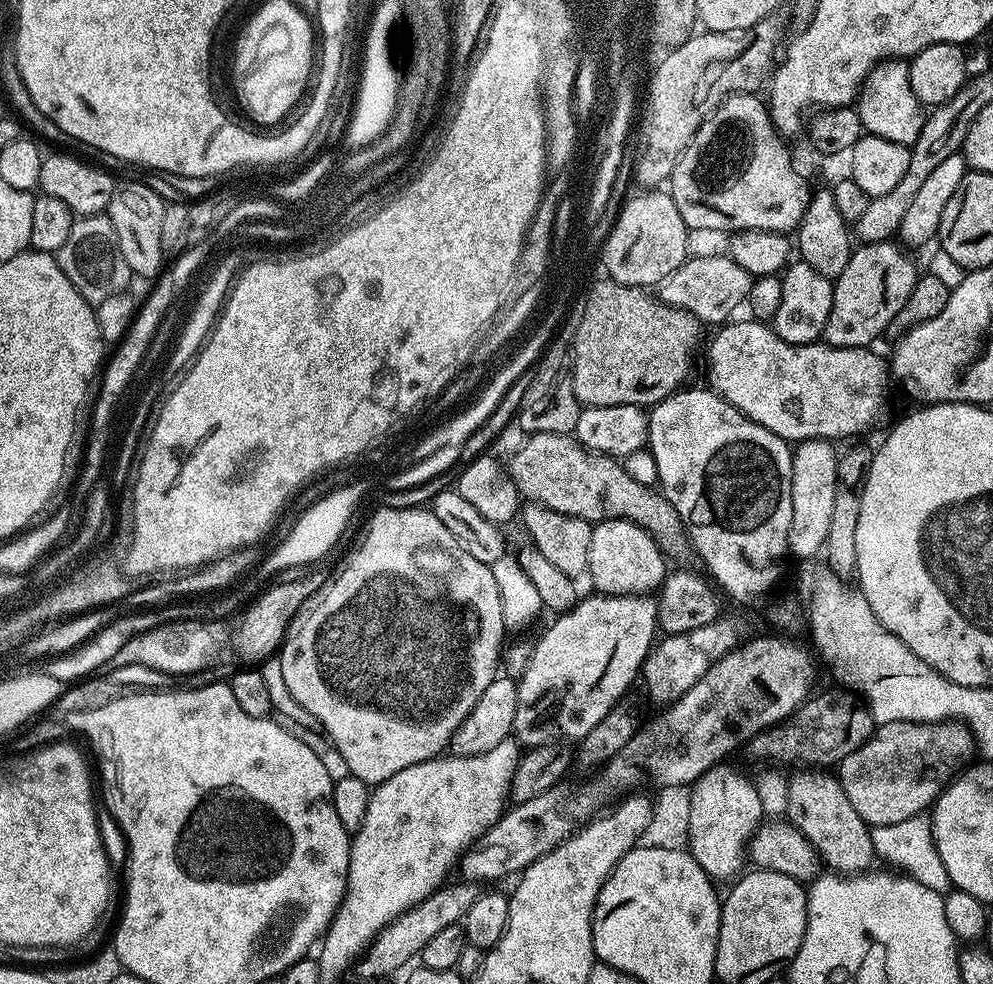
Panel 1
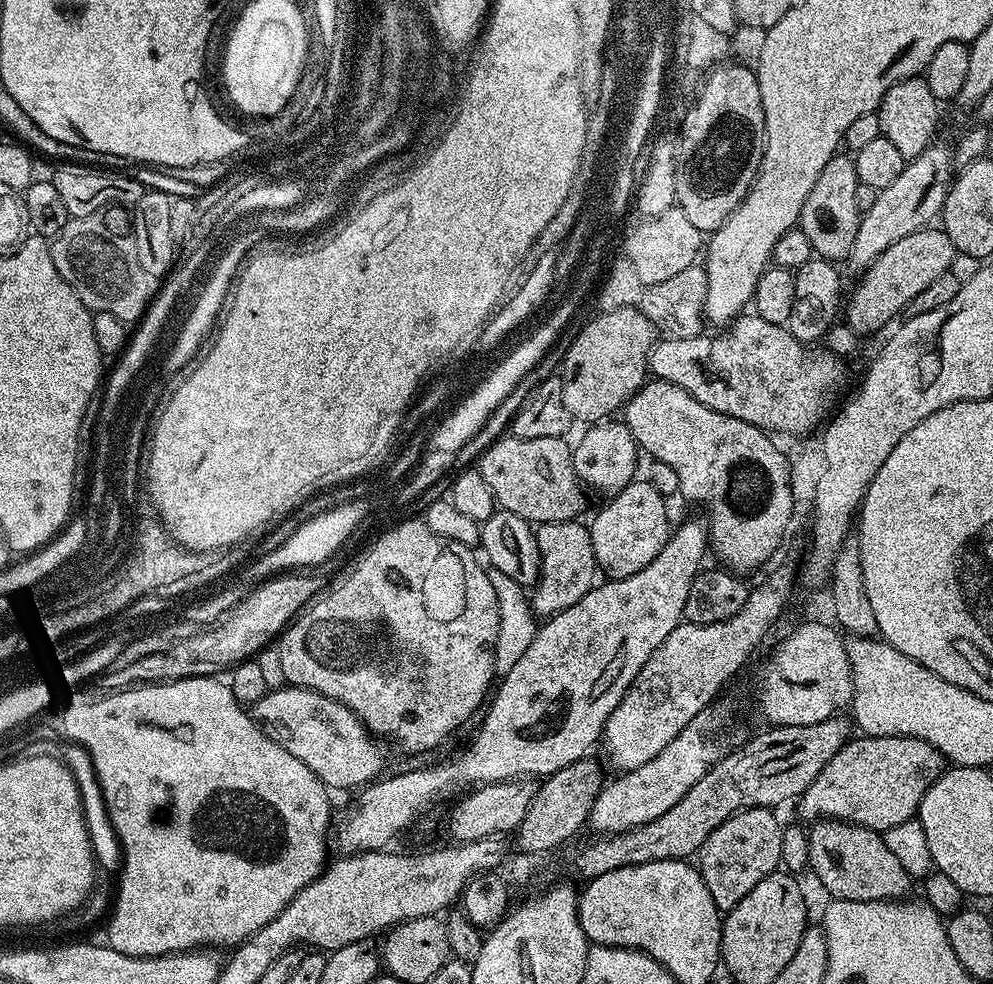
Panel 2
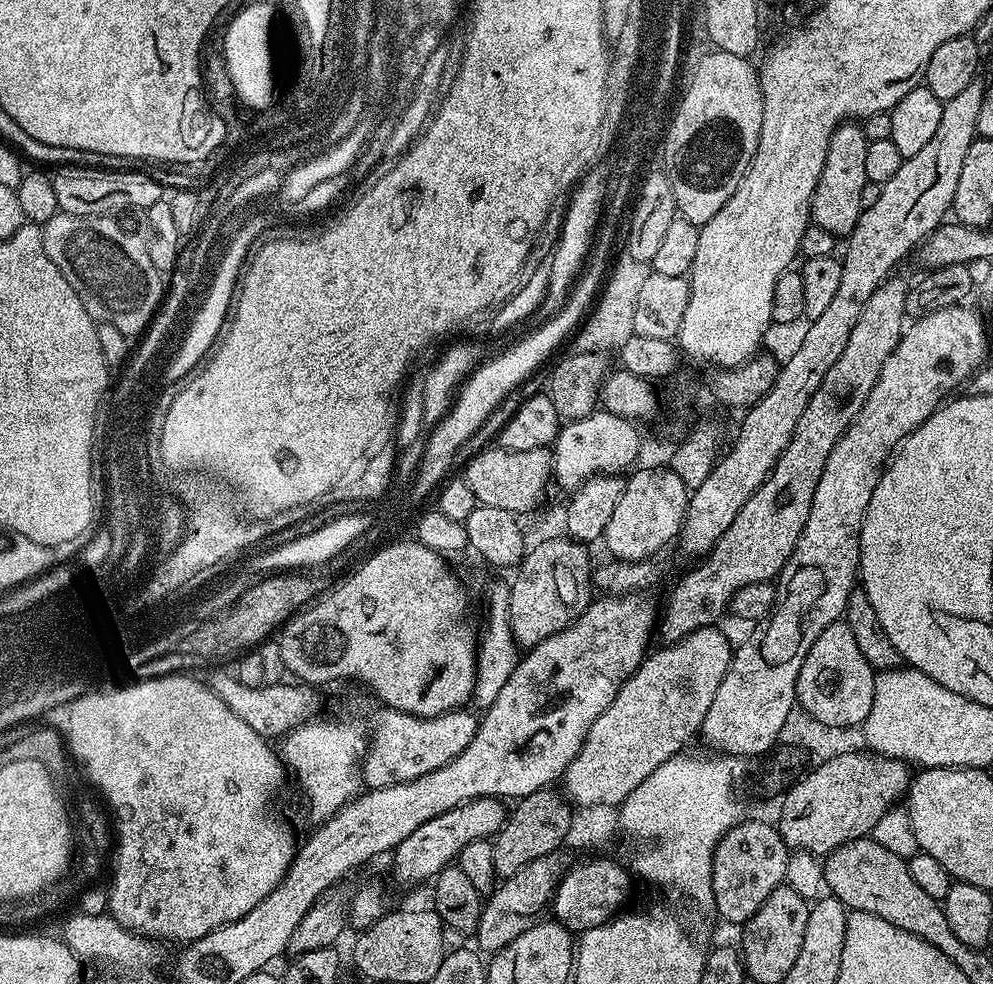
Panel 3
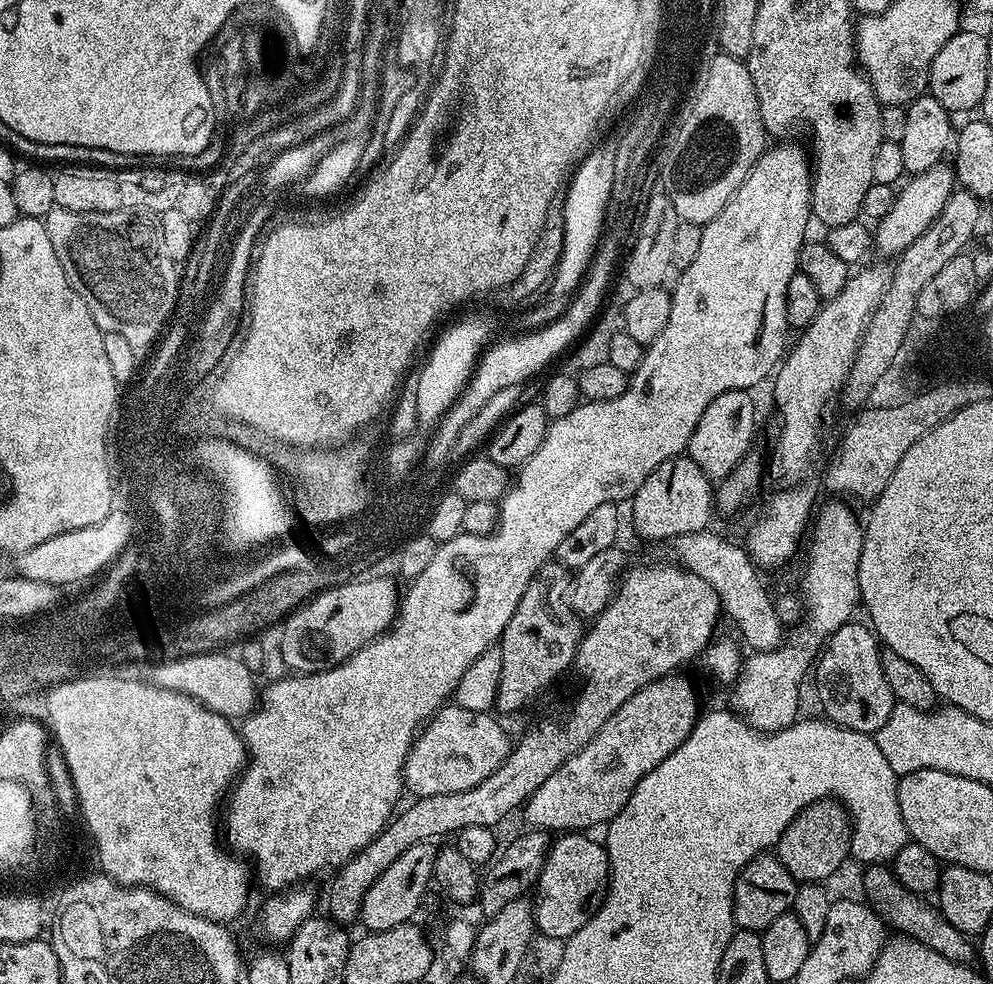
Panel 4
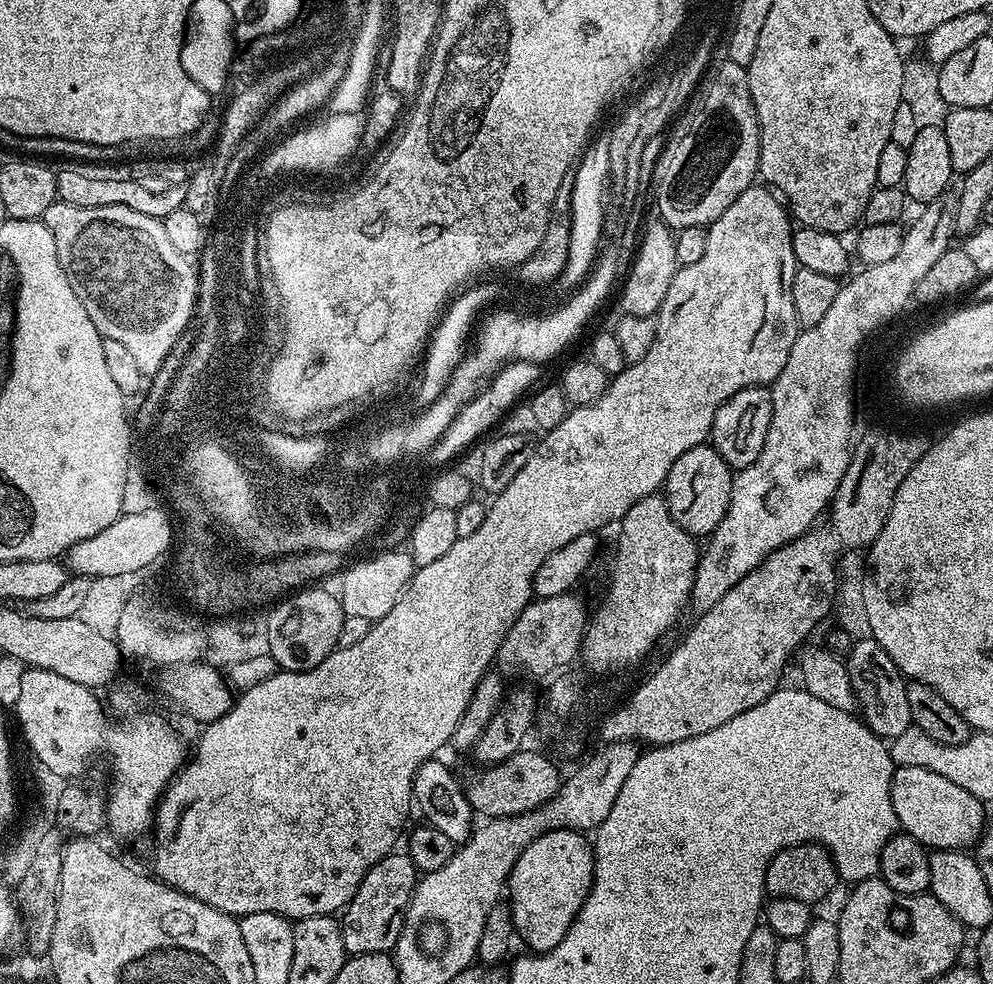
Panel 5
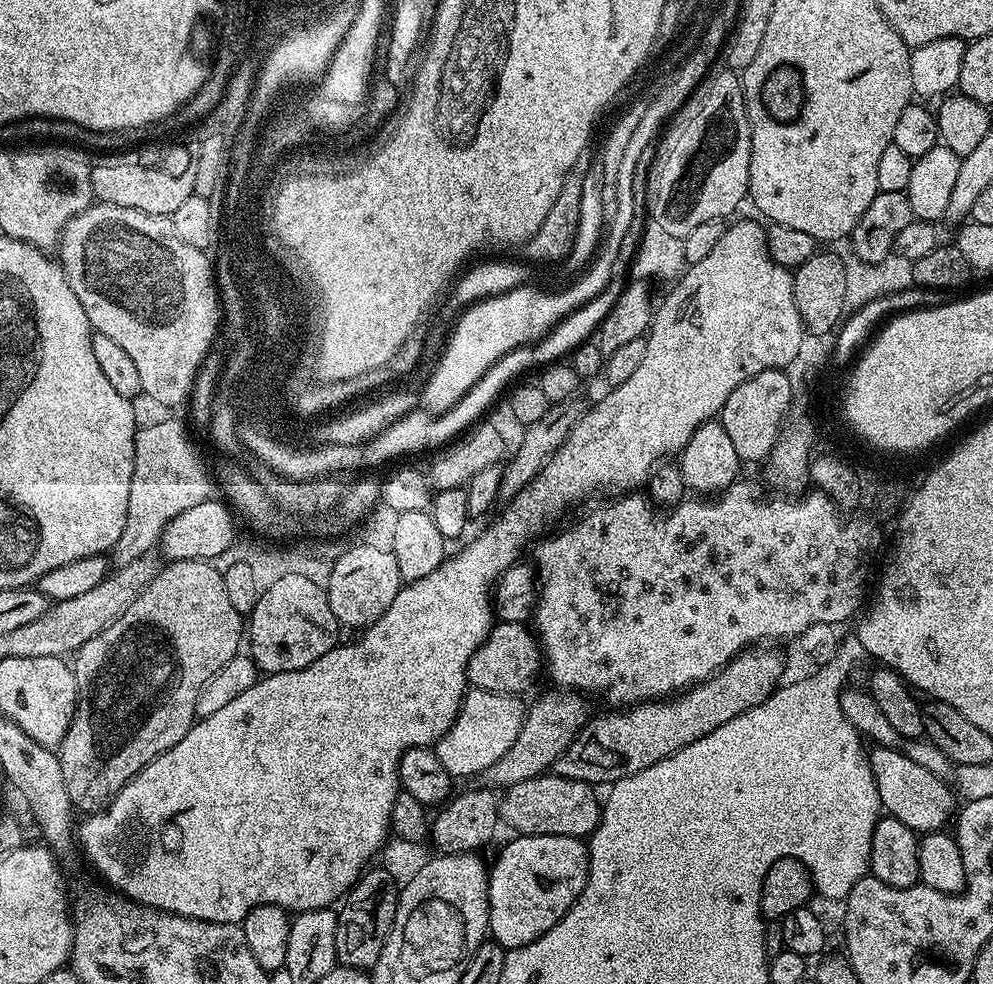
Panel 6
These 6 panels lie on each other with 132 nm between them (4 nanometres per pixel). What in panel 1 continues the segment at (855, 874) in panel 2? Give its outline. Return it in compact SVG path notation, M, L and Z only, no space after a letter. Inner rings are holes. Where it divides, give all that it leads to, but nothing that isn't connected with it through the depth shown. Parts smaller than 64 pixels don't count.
M800 774L804 776L792 776L789 779L790 802L788 803L787 819L791 827L801 832L810 843L812 849L825 865L828 864L836 874L864 874L873 867L872 860L877 859L876 850L872 845L872 828L860 817L858 810L850 806L850 798L846 798L846 790L842 790L839 779L835 775L828 774Z

